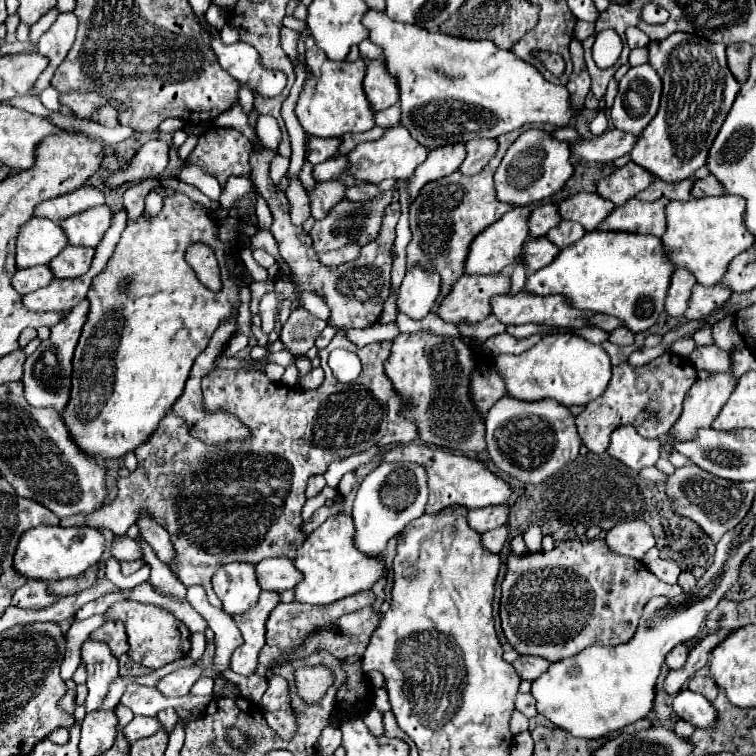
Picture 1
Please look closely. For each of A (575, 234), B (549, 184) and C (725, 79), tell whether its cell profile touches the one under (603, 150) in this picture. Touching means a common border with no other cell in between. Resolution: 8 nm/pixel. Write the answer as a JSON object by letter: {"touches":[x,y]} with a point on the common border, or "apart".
{"A":"apart","B":{"touches":[570,150]},"C":{"touches":[634,145]}}

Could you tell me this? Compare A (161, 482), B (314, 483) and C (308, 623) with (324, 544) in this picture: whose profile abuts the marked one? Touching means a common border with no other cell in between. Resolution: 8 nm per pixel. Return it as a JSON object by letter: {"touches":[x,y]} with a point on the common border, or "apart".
{"A":{"touches":[300,547]},"B":"apart","C":{"touches":[330,603]}}

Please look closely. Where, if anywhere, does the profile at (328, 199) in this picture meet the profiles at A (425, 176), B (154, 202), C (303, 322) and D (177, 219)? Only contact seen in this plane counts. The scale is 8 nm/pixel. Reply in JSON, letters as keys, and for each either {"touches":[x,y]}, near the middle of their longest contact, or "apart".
{"A":"apart","B":"apart","C":"apart","D":"apart"}

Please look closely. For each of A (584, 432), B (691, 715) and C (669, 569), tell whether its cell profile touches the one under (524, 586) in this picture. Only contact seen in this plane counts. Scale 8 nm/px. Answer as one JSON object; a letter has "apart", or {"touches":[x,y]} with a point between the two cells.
{"A":"apart","B":"apart","C":{"touches":[658,577]}}

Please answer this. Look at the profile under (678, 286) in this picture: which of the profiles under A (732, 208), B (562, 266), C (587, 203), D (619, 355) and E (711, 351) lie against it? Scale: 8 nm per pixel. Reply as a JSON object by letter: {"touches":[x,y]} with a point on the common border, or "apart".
{"A":{"touches":[689,273]},"B":{"touches":[666,292]},"C":"apart","D":"apart","E":"apart"}

